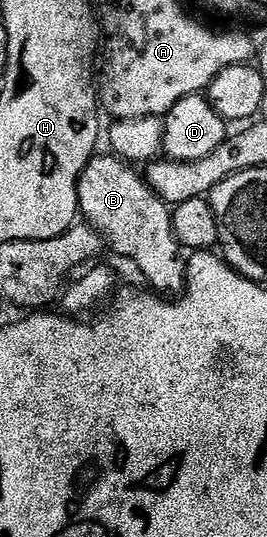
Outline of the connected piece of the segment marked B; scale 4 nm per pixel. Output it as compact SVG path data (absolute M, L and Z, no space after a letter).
M96 155L78 179L78 208L103 239L142 272L149 288L158 295L178 295L186 287L184 250L172 227L172 209L152 191L145 176L133 164L113 155Z

